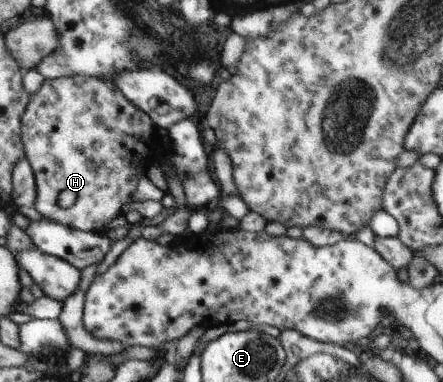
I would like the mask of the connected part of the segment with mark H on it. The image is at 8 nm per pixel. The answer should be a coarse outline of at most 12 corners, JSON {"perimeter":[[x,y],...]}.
{"perimeter":[[46,78],[21,116],[42,217],[106,234],[168,155],[112,81]]}

